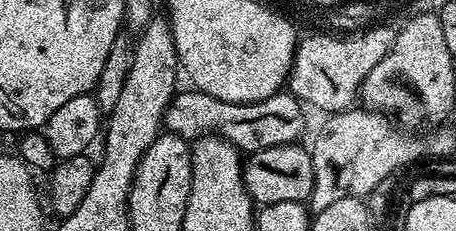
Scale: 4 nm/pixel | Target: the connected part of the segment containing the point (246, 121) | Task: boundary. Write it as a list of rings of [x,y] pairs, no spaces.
[[[196,89],[188,90],[180,90],[163,114],[163,127],[170,134],[180,135],[188,141],[204,135],[220,135],[240,152],[250,153],[296,142],[303,131],[304,104],[290,93],[280,93],[256,103],[230,104]]]

